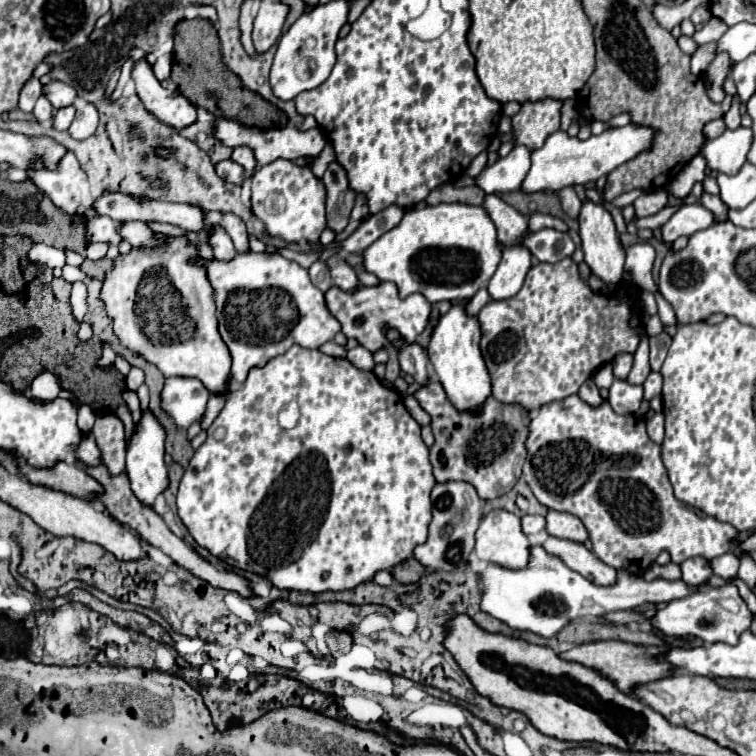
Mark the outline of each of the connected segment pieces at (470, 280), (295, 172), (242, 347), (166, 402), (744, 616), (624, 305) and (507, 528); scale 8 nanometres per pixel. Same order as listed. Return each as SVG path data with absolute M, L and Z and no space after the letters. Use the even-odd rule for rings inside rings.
M441 203L435 207L415 209L405 213L399 227L387 231L383 237L379 237L371 247L363 251L363 267L377 275L379 281L391 281L399 287L399 295L407 297L411 293L423 293L427 301L463 301L471 299L483 285L489 283L493 277L499 261L501 261L501 247L497 245L497 233L495 225L485 213L483 207L463 205L463 203Z
M277 159L269 165L257 167L251 177L253 189L253 213L267 227L267 233L285 241L309 241L317 243L323 229L327 227L325 213L325 185L317 179L309 167L299 167L293 161Z
M249 251L237 253L231 261L193 257L191 263L203 265L215 289L219 333L231 351L231 375L237 383L243 383L253 367L267 365L291 345L317 349L341 331L339 321L325 307L323 291L311 283L307 269L279 253Z
M171 377L165 381L161 393L163 409L175 419L177 427L187 429L205 413L209 391L201 385L199 379L189 377Z
M731 583L711 589L705 587L703 591L693 593L685 599L671 601L663 609L657 609L657 613L651 619L647 619L651 629L657 629L667 637L697 637L707 645L711 643L735 645L735 641L739 641L739 635L751 627L751 621L753 621L751 611L739 597L737 587Z
M565 257L557 263L537 263L527 273L527 279L521 291L503 301L489 301L479 311L481 323L481 353L485 357L493 397L501 403L519 403L527 411L535 413L539 407L565 399L579 393L579 387L593 377L593 373L611 363L617 355L633 355L639 347L639 341L645 337L643 327L631 327L631 319L637 315L635 305L639 301L639 291L635 285L621 281L613 295L595 293L579 275L577 263L571 257Z
M491 511L477 529L475 553L479 559L503 565L505 569L525 569L531 559L531 541L521 531L517 515Z

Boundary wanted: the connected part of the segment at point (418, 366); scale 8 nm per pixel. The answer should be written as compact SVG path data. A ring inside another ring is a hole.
M389 331L387 335L395 343L395 349L399 351L401 371L413 375L413 379L419 385L425 385L427 383L427 353L425 353L425 349L421 349L419 343L409 345L409 343L401 341L395 331Z

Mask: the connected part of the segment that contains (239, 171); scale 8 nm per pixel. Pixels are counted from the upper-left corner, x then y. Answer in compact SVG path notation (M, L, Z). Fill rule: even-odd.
M231 159L221 161L219 165L215 165L215 169L217 169L217 175L221 179L225 179L227 183L233 183L233 185L241 187L241 183L245 181L245 169L241 165L237 165L235 161L231 161Z

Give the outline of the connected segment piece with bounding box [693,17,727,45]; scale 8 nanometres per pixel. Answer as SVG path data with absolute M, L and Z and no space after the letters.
M711 17L701 31L695 31L693 39L697 45L705 45L705 43L717 41L725 31L727 31L727 25L723 21L719 21L717 17Z

